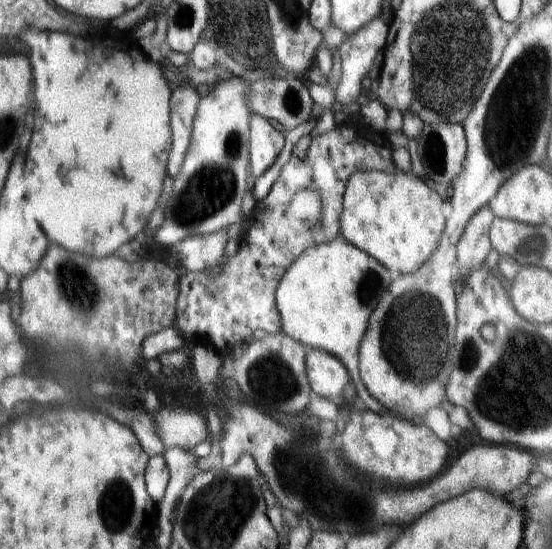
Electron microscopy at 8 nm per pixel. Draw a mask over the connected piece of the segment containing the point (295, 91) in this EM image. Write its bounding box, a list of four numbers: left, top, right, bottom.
[247,72,314,131]

